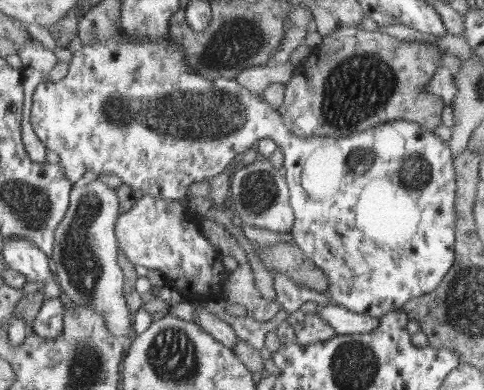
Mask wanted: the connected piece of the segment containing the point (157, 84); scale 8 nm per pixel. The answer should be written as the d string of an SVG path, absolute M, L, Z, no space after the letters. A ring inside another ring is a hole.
M115 35L106 41L83 45L79 51L73 53L68 75L61 81L45 81L37 88L33 98L31 121L35 132L46 144L46 147L57 153L59 163L66 169L66 177L73 185L80 183L82 175L89 169L96 174L113 174L118 176L124 184L134 189L140 189L144 194L153 195L162 199L182 200L188 195L188 189L193 183L208 181L215 175L222 173L232 163L232 159L238 161L241 155L250 149L262 136L274 138L279 145L284 157L287 185L291 192L291 204L295 211L295 224L293 227L294 241L298 247L315 264L325 272L328 277L327 292L330 293L335 305L354 310L356 313L369 314L380 321L386 313L396 311L408 304L410 300L425 297L432 293L450 273L454 267L454 245L456 245L456 177L457 168L455 157L449 142L444 142L438 136L410 120L394 120L388 124L380 124L380 127L367 129L365 132L346 137L312 136L300 137L289 130L282 114L274 106L264 101L262 94L256 94L248 89L240 87L237 81L227 78L212 80L200 75L194 75L192 68L186 65L186 53L181 46L171 42L170 36L166 36L166 42L152 42L146 36Z

